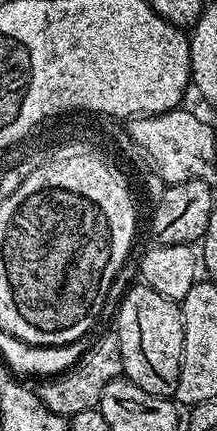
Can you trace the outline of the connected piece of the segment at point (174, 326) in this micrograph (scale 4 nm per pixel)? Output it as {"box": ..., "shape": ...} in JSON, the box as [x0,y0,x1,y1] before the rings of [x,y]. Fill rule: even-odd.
{"box":[125,282,183,397],"shape":[[[136,282],[136,287],[127,287],[125,294],[128,295],[129,301],[133,303],[131,307],[137,313],[139,319],[139,329],[141,329],[141,339],[143,339],[143,349],[149,361],[149,369],[153,375],[145,377],[141,384],[141,379],[136,381],[136,385],[145,389],[145,393],[153,393],[167,397],[167,389],[177,389],[179,380],[179,370],[183,360],[183,313],[180,304],[169,297],[161,297],[152,287],[146,283]]]}

